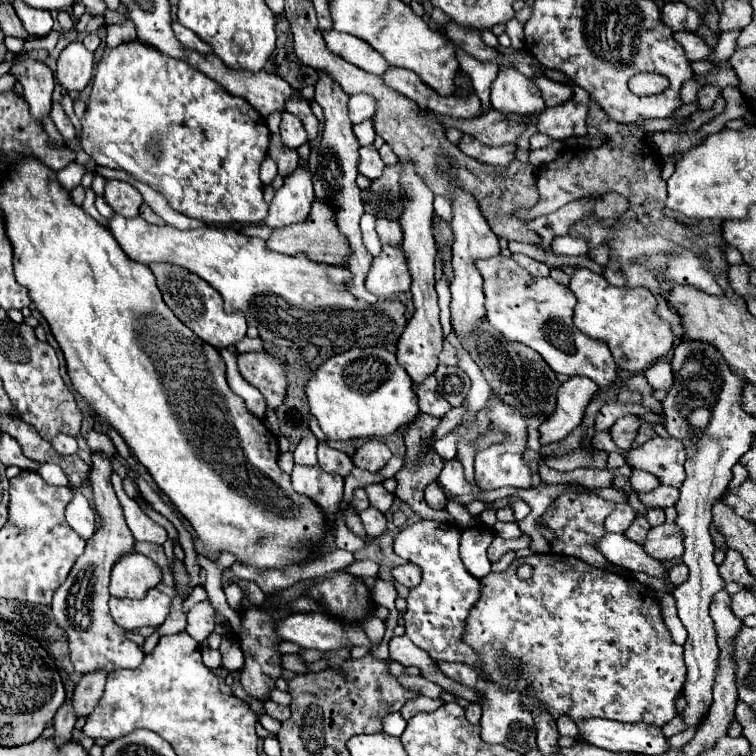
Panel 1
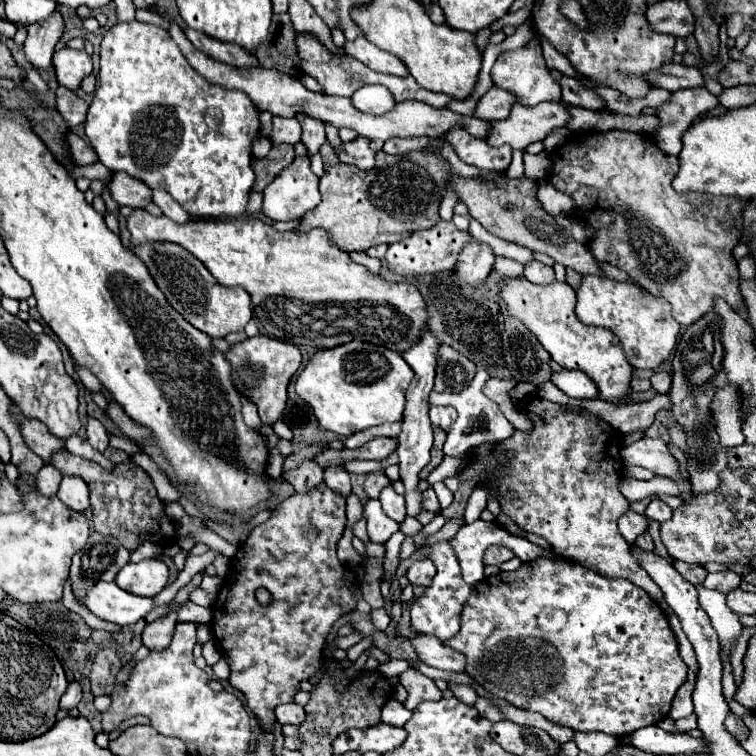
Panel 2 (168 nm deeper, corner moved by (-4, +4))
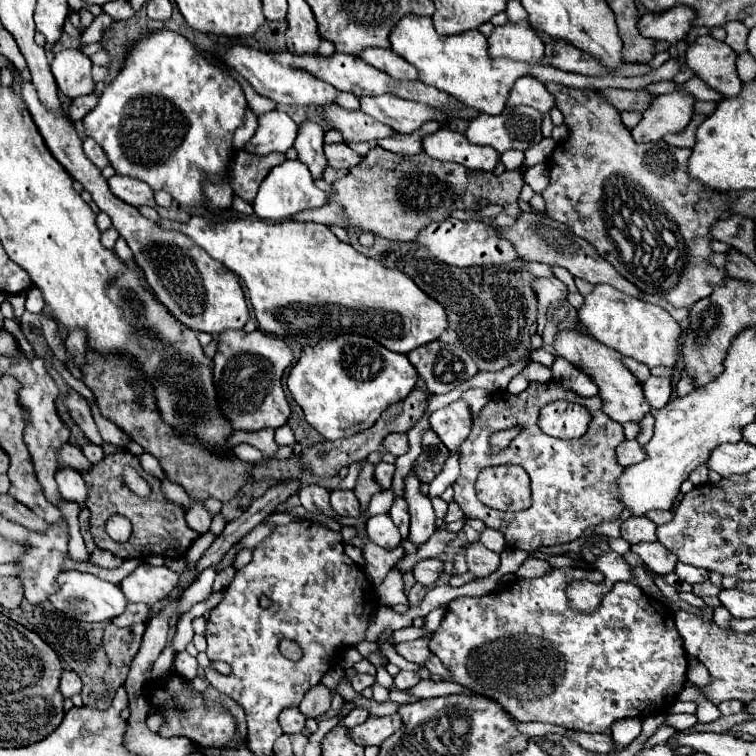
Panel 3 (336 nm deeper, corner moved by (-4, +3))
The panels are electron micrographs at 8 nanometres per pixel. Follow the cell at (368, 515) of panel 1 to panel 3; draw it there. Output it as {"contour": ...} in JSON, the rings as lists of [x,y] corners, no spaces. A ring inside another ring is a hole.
{"contour":[[[375,515],[375,517],[371,517],[367,521],[367,535],[369,535],[369,539],[375,545],[379,545],[379,547],[383,547],[387,551],[399,547],[399,543],[401,543],[399,529],[395,529],[395,523],[391,521],[389,515]]]}

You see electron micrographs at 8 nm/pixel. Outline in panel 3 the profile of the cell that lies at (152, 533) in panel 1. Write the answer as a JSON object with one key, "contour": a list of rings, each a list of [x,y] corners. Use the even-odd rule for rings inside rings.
{"contour":[[[83,445],[81,449],[83,449],[83,455],[85,455],[91,463],[99,463],[99,461],[105,457],[105,453],[103,453],[103,449],[101,449],[99,445]]]}

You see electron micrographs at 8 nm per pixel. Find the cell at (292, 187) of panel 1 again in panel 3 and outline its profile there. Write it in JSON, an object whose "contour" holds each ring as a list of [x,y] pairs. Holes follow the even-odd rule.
{"contour":[[[295,159],[295,161],[283,161],[281,165],[277,165],[269,171],[269,175],[263,179],[263,183],[259,187],[259,193],[253,201],[253,209],[255,209],[259,219],[279,223],[279,221],[291,219],[291,215],[295,215],[299,211],[313,209],[313,207],[323,207],[327,203],[329,203],[327,193],[321,191],[315,185],[307,165],[303,165],[299,159]]]}

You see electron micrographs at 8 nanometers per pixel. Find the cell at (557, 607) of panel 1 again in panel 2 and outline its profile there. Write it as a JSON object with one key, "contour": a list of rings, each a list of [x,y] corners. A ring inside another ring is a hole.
{"contour":[[[541,556],[539,560],[531,560],[531,562],[521,564],[521,568],[515,572],[499,572],[495,576],[485,578],[479,586],[475,586],[471,598],[467,600],[467,606],[461,612],[461,630],[451,640],[447,640],[443,644],[465,654],[467,656],[467,670],[465,672],[471,678],[475,678],[485,690],[495,694],[497,698],[503,698],[517,708],[539,712],[555,724],[569,726],[569,728],[581,730],[581,732],[599,730],[599,732],[613,734],[613,736],[625,736],[641,726],[659,724],[661,720],[665,720],[669,716],[671,700],[673,700],[675,692],[679,690],[679,686],[687,678],[687,666],[679,656],[679,646],[677,646],[675,634],[669,628],[667,616],[659,608],[659,604],[655,604],[655,600],[651,600],[651,596],[647,596],[647,592],[643,592],[639,586],[631,584],[629,580],[623,580],[623,578],[613,580],[607,576],[599,576],[597,572],[593,572],[573,560],[567,560],[563,556],[553,556],[553,558]],[[541,642],[551,642],[551,650],[541,650]]]}

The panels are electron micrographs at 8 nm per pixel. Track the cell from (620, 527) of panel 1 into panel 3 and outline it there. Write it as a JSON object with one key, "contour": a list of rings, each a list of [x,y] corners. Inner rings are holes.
{"contour":[[[631,517],[621,523],[621,537],[631,545],[653,543],[653,541],[657,541],[655,527],[657,525],[647,517]]]}

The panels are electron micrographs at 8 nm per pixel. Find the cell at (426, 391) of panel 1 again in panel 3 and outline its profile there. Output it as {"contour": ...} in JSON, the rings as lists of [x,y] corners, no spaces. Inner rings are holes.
{"contour":[[[461,399],[443,409],[433,411],[429,415],[429,423],[449,451],[459,449],[459,445],[467,439],[473,425],[471,411],[467,411],[467,405],[463,405]]]}

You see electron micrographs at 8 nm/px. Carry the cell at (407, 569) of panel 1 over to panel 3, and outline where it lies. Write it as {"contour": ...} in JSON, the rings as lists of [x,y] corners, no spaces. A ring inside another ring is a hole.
{"contour":[[[435,557],[435,559],[423,559],[415,565],[413,569],[413,575],[415,575],[415,581],[421,583],[421,585],[433,585],[437,581],[437,577],[441,575],[443,571],[443,559]]]}

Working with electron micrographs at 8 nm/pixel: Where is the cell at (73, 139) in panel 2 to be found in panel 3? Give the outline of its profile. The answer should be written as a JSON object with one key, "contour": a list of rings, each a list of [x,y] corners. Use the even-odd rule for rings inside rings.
{"contour":[[[87,137],[87,139],[83,141],[83,151],[85,151],[85,155],[87,155],[99,169],[103,169],[103,167],[109,165],[107,155],[103,153],[103,149],[101,149],[95,141],[91,141],[91,137]]]}

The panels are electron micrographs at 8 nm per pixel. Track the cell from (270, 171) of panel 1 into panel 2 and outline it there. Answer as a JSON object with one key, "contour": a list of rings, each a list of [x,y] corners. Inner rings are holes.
{"contour":[[[257,136],[255,142],[253,142],[253,156],[259,160],[259,158],[267,158],[269,150],[271,150],[271,140],[265,138],[265,136]]]}

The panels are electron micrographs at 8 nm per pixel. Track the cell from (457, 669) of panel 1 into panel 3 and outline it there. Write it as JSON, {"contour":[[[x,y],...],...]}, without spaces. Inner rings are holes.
{"contour":[[[415,639],[415,641],[405,641],[405,643],[397,643],[395,651],[413,663],[425,665],[425,661],[429,659],[431,651],[429,651],[429,641],[427,639]]]}

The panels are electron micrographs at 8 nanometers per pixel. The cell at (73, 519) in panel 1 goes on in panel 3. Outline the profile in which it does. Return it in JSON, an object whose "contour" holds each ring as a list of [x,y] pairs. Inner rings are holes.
{"contour":[[[63,467],[57,471],[57,485],[59,485],[59,493],[63,495],[65,501],[73,501],[73,503],[83,503],[87,497],[87,487],[85,481],[81,477],[79,471],[71,469],[71,467]]]}

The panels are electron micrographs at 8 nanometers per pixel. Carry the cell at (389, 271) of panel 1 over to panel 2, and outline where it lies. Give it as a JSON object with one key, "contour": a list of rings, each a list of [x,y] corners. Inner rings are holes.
{"contour":[[[437,222],[429,230],[413,232],[411,236],[391,244],[385,254],[385,262],[387,262],[387,268],[399,276],[421,276],[421,274],[435,274],[435,272],[443,272],[443,270],[453,270],[457,256],[459,256],[463,244],[467,244],[467,240],[471,240],[469,232],[457,230],[451,222]]]}

